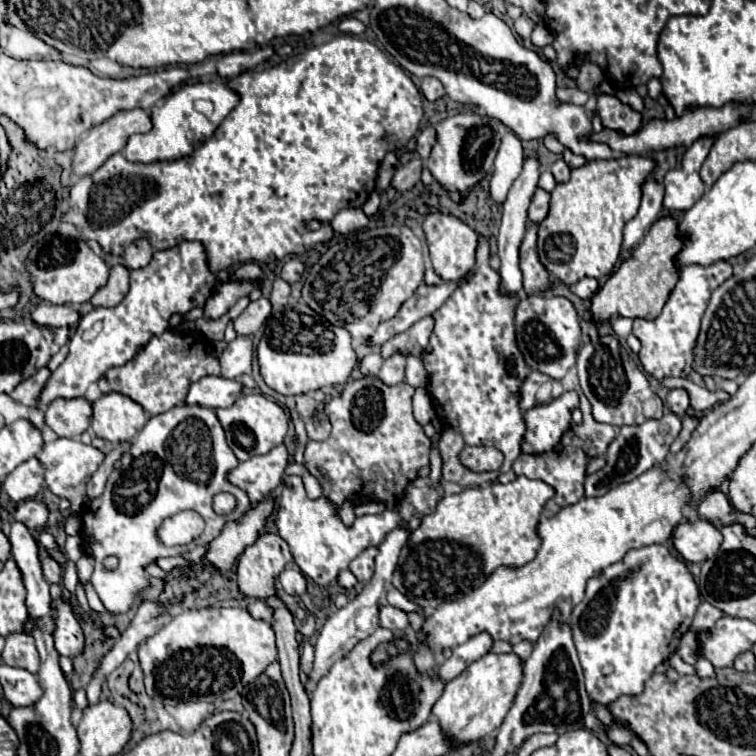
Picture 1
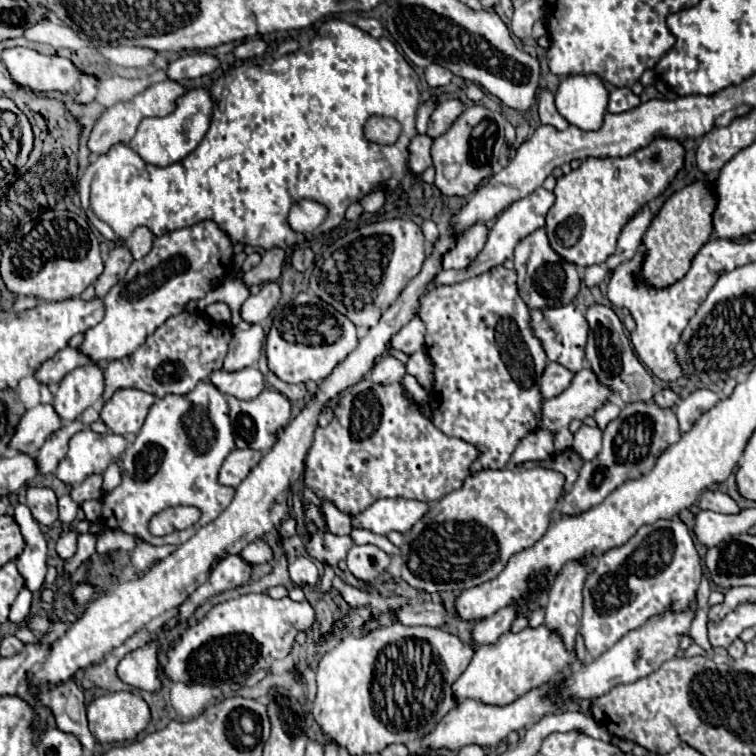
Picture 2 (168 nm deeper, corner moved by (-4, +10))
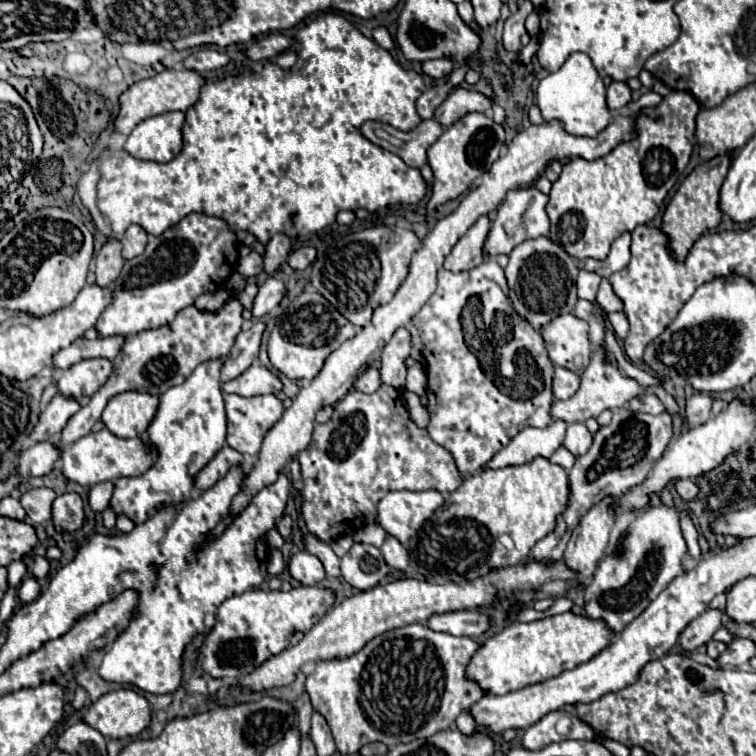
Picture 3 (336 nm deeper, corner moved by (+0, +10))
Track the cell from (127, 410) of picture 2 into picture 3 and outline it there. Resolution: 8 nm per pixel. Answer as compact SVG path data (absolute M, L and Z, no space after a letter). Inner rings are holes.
M143 392L117 394L103 410L103 424L115 436L137 438L143 436L155 418L159 398Z

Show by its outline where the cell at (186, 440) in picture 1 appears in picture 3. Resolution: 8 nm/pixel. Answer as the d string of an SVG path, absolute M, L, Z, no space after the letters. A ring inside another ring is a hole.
M225 358L201 362L181 386L169 388L161 396L159 410L147 430L147 442L157 448L159 458L143 476L137 476L135 480L119 478L115 482L115 490L113 490L113 498L111 498L111 506L113 506L115 514L125 514L135 524L139 524L141 520L149 518L149 512L153 512L153 508L157 508L161 504L179 504L179 502L185 502L191 498L195 474L225 446L225 406L223 406L223 396L219 392L219 372L221 372L223 362L225 362Z

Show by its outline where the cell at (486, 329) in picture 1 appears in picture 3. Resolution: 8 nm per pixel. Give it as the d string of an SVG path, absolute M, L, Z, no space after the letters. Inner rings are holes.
M485 260L477 268L469 272L439 272L437 290L431 294L431 298L423 304L423 308L413 316L413 324L417 326L421 340L423 340L423 358L427 366L427 410L429 410L429 436L451 452L455 458L455 464L459 466L459 472L463 474L475 474L479 472L513 436L517 436L527 426L545 428L553 422L551 418L551 404L553 404L553 362L549 360L545 352L545 342L541 334L527 322L517 316L517 312L511 306L511 300L507 296L507 280L503 274L503 268L495 260ZM471 296L477 296L483 302L483 322L491 324L487 328L489 344L499 356L497 370L499 374L485 374L485 370L479 366L479 360L473 356L473 352L467 348L463 340L463 328L461 328L461 310L467 304Z

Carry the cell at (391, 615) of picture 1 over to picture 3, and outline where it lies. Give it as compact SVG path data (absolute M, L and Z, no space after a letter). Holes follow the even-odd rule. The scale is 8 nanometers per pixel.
M459 610L431 616L427 626L439 632L447 632L451 636L481 636L487 632L487 616L477 610Z

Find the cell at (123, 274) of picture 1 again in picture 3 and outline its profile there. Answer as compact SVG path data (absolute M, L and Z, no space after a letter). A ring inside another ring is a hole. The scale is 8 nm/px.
M109 238L101 246L99 254L95 256L95 262L97 262L97 270L95 270L97 284L109 286L119 276L123 264L125 264L125 260L121 256L121 242L115 240L115 238Z

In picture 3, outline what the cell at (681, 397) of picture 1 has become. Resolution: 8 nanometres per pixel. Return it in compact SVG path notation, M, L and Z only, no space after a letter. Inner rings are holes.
M645 394L645 396L641 396L641 398L633 398L633 400L629 402L629 408L631 408L631 412L635 412L635 414L639 414L639 412L659 414L659 412L663 412L663 404L661 404L659 398L653 396L653 394Z

